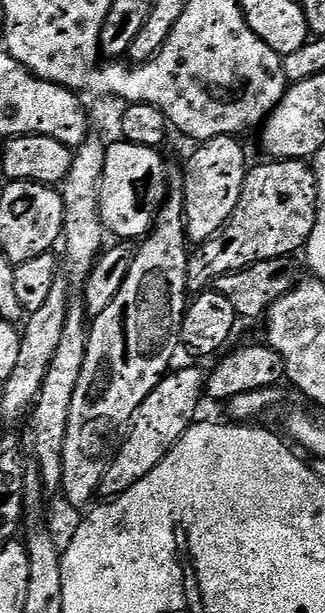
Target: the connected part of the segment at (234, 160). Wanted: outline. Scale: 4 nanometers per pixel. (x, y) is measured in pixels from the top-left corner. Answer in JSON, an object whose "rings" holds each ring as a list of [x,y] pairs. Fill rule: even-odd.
{"rings":[[[219,136],[197,143],[188,160],[188,165],[182,168],[184,173],[184,229],[189,241],[193,245],[205,244],[214,238],[226,226],[230,214],[234,214],[234,206],[238,206],[238,198],[242,198],[244,179],[248,177],[250,161],[244,153],[244,148],[239,144],[236,136]]]}

